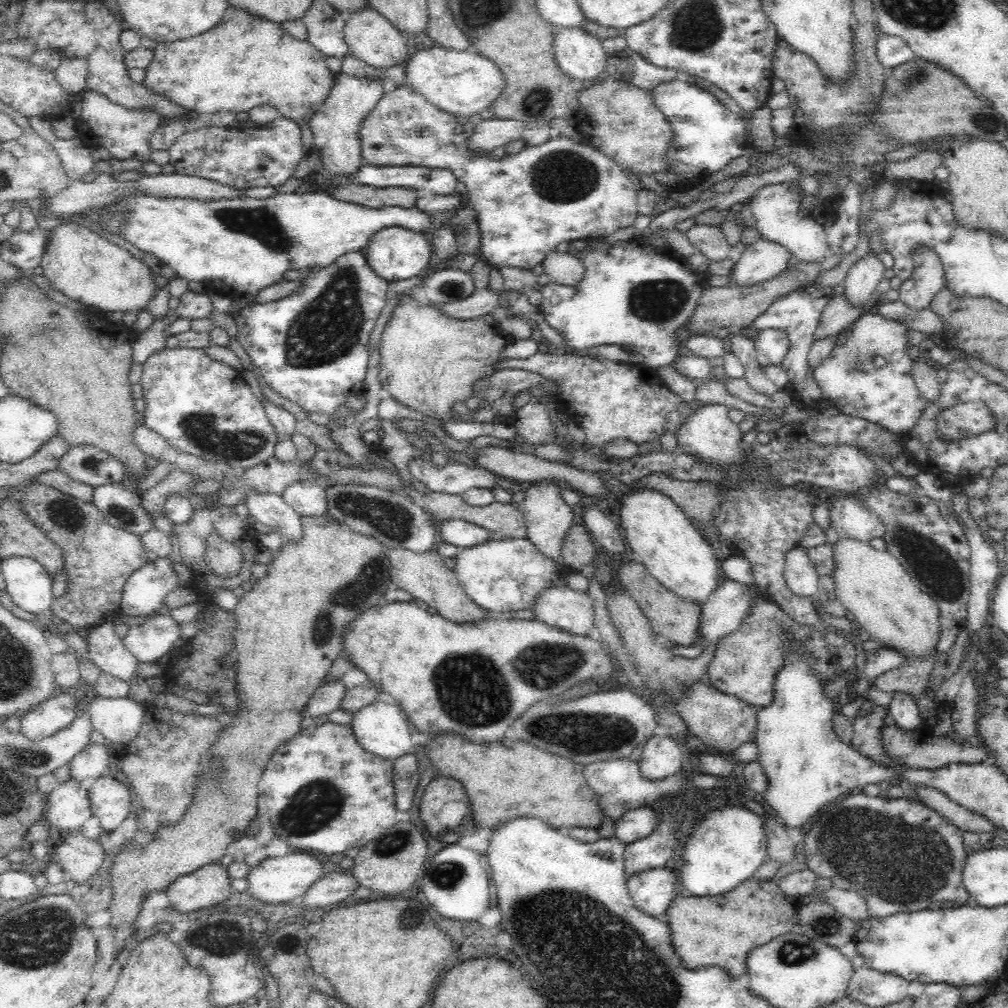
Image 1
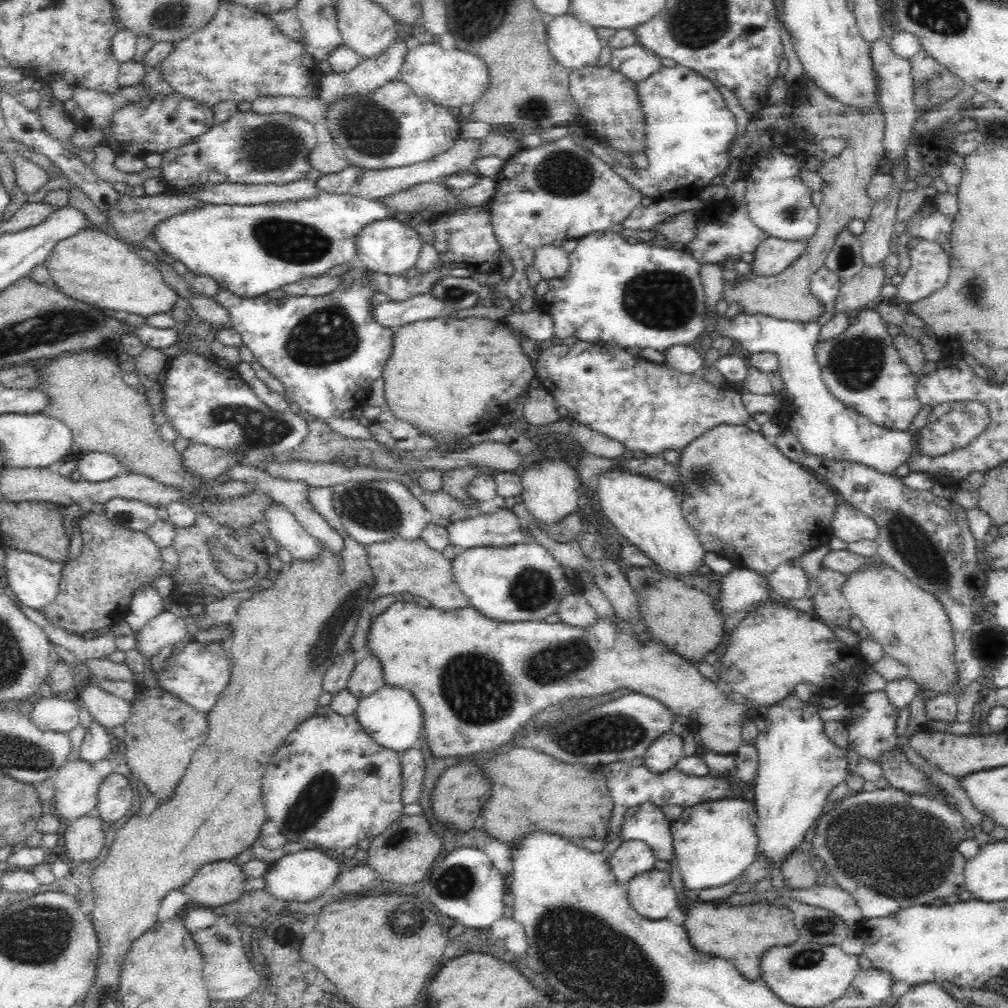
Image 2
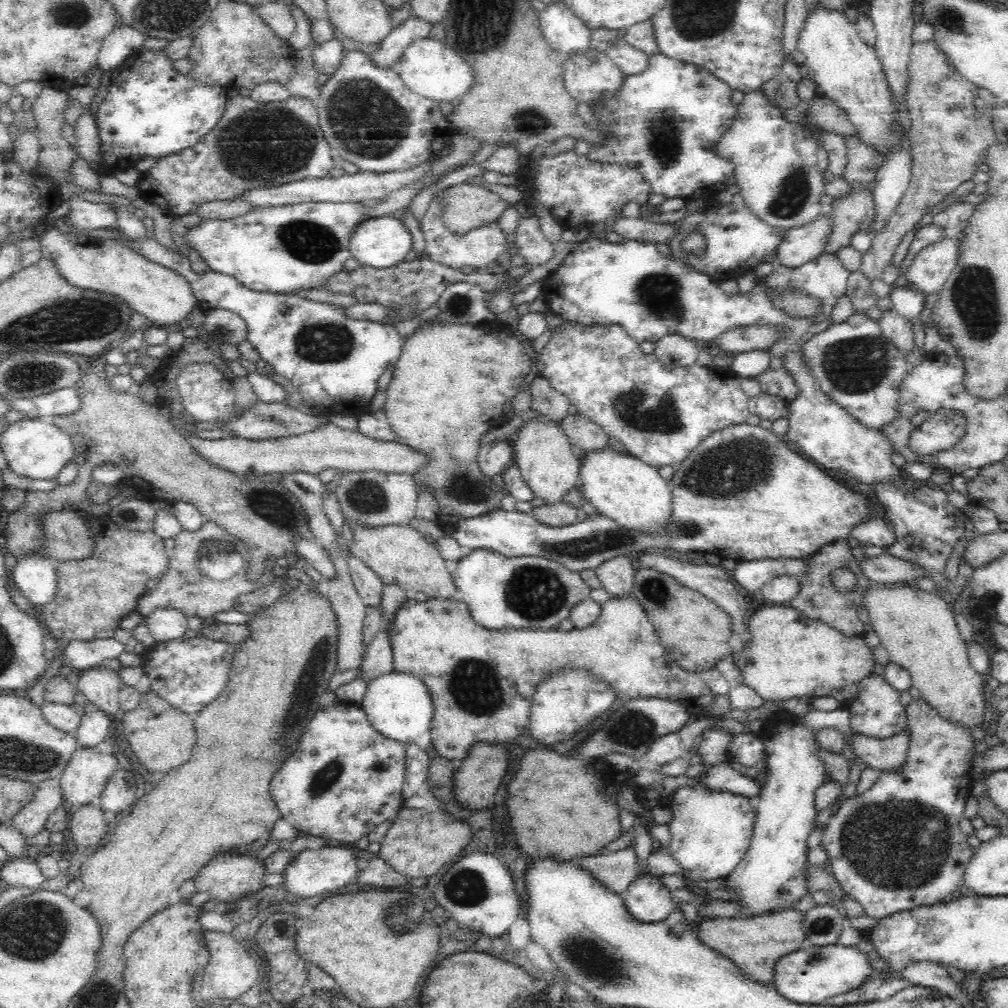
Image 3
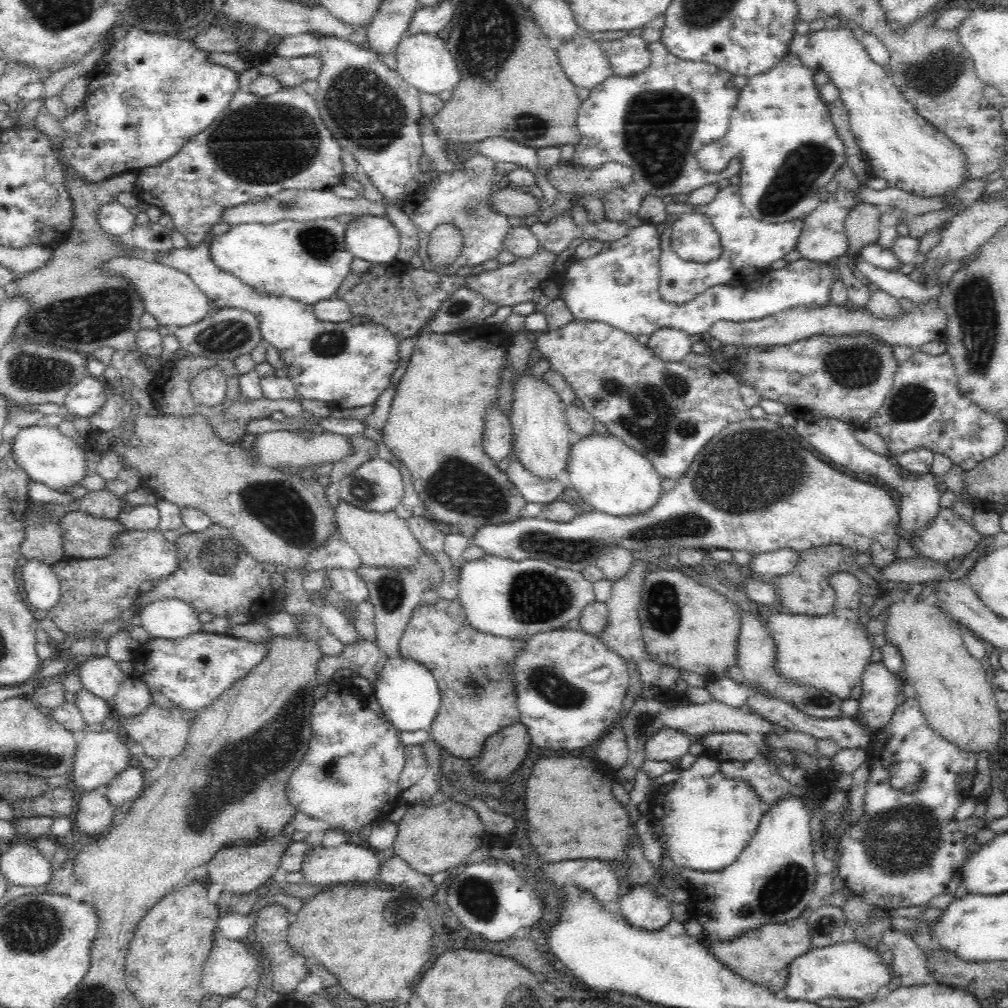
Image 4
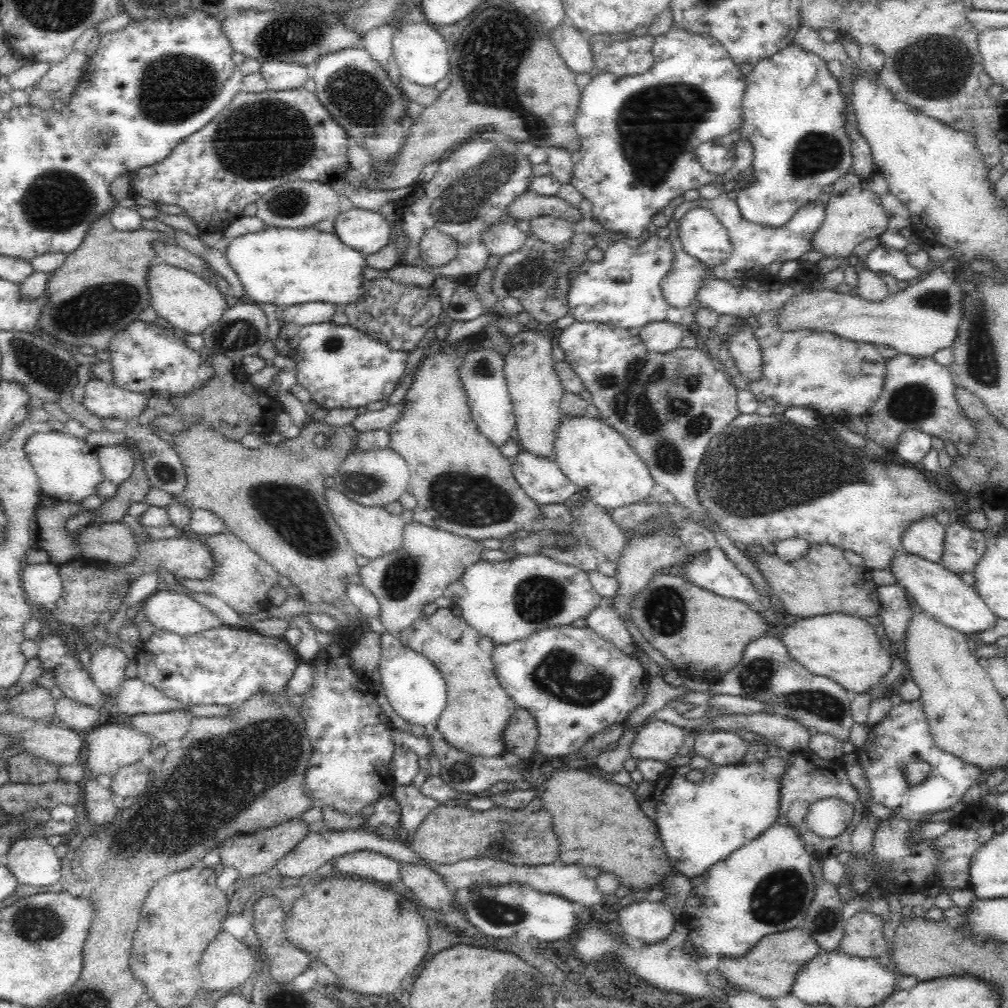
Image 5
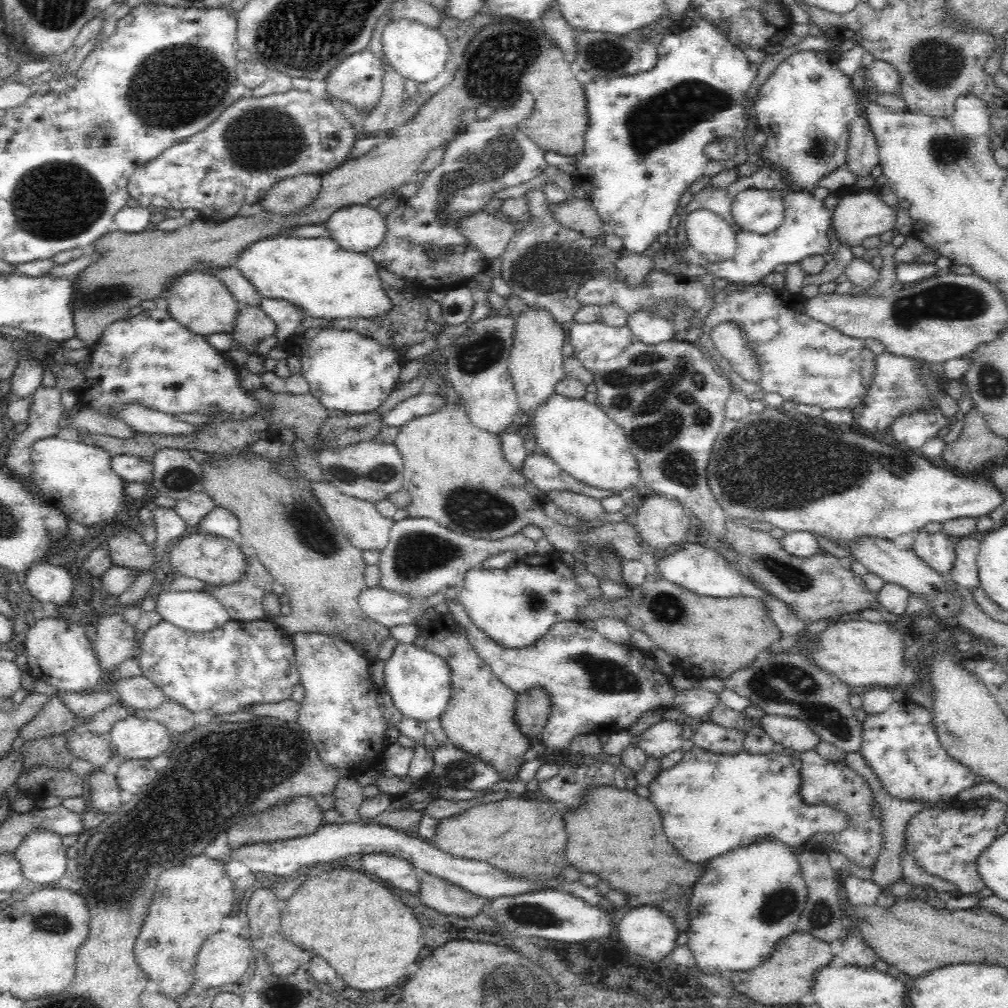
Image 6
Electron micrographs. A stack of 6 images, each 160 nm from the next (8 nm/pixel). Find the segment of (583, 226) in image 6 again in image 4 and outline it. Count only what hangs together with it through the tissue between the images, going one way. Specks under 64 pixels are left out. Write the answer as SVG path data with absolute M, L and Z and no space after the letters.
M507 187L490 194L490 207L512 220L522 219L538 212L538 200L531 193L522 193Z

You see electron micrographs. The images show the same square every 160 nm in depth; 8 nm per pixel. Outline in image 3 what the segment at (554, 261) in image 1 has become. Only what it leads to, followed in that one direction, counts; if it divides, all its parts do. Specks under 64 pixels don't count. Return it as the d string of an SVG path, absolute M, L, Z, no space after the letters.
M538 217L521 218L515 228L515 240L521 254L533 267L546 264L554 258L553 243L540 231Z

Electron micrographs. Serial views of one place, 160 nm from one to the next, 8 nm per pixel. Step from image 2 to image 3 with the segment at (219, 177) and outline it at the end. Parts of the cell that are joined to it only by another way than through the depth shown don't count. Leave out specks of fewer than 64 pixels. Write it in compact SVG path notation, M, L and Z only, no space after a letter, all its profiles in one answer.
M238 95L226 104L222 118L208 134L190 148L158 158L156 166L141 174L137 188L141 198L149 203L173 216L184 216L194 213L202 202L236 199L238 194L258 186L280 186L295 180L324 178L335 167L330 145L319 125L315 102L290 96L283 101L257 103L251 97Z

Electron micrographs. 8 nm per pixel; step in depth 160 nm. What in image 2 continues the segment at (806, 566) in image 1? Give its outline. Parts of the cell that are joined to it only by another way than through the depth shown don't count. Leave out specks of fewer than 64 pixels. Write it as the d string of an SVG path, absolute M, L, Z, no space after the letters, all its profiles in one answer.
M792 558L777 566L769 574L769 584L774 592L788 600L804 598L809 594L809 578L799 558Z

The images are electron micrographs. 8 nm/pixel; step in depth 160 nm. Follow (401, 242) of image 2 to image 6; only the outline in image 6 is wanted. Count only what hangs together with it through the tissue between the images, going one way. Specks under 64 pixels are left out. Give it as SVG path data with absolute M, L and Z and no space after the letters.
M367 205L345 206L325 222L329 235L344 249L371 253L382 244L387 226L382 215Z

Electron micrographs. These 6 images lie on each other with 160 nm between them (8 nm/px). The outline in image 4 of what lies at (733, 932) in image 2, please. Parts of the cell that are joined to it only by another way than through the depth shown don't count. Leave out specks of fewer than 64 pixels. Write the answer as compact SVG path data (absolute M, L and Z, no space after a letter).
M811 908L806 909L798 918L792 918L787 922L762 924L762 928L750 930L738 938L715 940L709 944L708 950L746 981L767 986L772 992L780 995L787 982L788 969L786 968L790 960L794 960L812 947L806 919L810 910Z

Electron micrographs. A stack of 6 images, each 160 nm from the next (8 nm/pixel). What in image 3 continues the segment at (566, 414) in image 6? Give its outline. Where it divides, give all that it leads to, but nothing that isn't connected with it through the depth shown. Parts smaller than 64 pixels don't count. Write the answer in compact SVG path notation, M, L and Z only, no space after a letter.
M610 450L588 451L581 462L579 475L582 477L583 486L580 488L585 500L594 505L599 515L606 516L628 530L642 531L646 534L657 533L669 523L674 516L672 507L673 492L666 479L660 477L658 468L650 466L632 455L619 454Z

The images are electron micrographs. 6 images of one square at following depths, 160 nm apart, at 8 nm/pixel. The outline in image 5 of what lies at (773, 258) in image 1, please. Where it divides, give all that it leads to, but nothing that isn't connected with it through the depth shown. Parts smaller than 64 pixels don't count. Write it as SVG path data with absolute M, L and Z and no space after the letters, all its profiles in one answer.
M848 172L832 184L829 200L825 202L824 220L810 240L812 250L820 252L824 257L848 257L857 244L869 238L879 237L888 230L888 213L878 195L870 189L863 189L861 184L866 181L867 178Z

